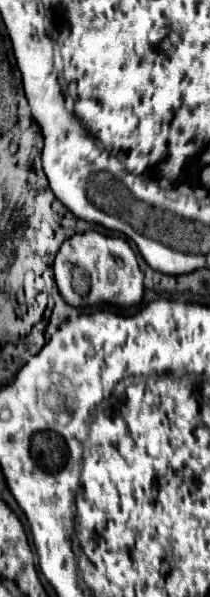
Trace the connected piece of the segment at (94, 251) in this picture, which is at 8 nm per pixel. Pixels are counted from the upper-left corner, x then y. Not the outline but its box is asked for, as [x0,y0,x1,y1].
[55,231,143,309]

